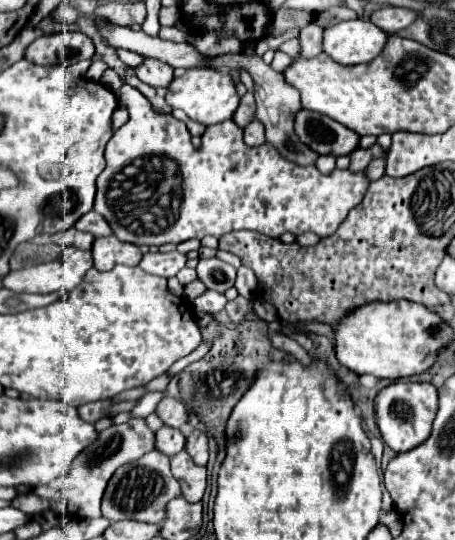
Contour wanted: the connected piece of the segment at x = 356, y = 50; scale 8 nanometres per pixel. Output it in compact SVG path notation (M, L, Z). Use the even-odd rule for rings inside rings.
M342 21L324 31L324 51L342 65L370 63L386 47L390 33L378 29L372 21Z

